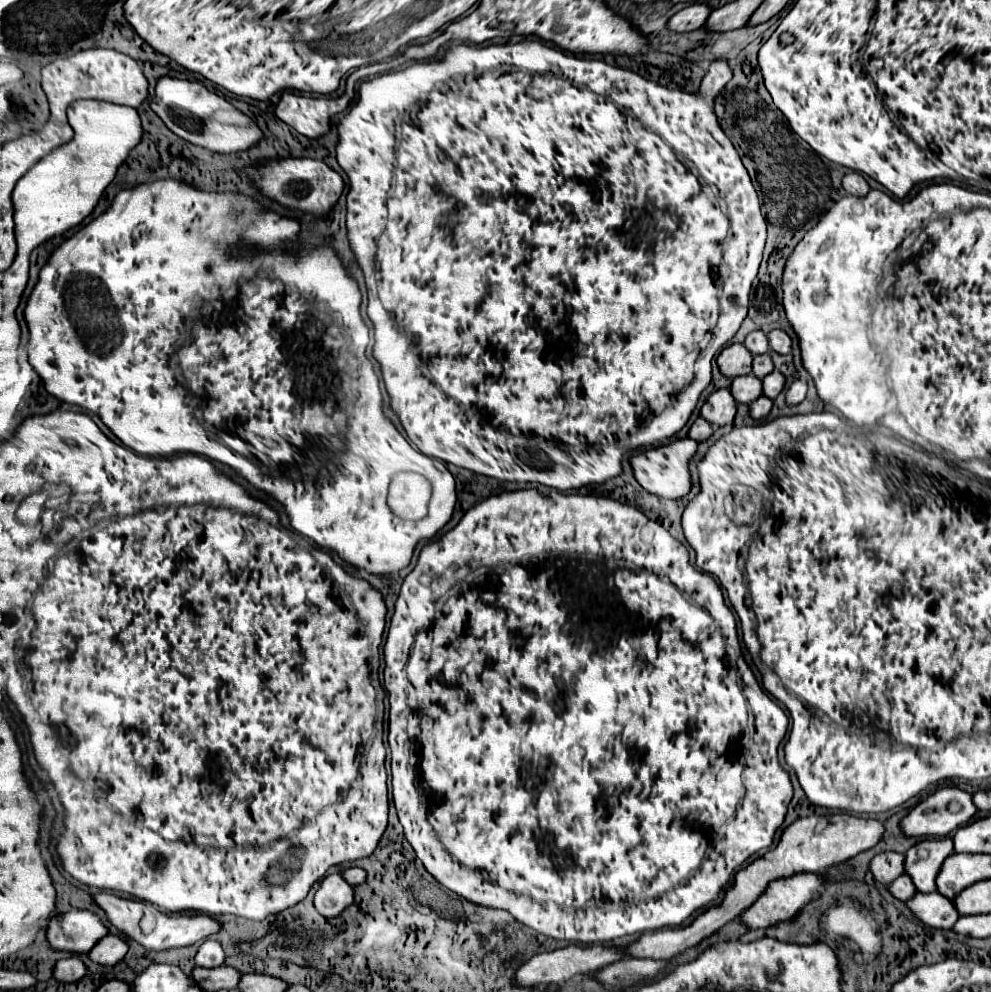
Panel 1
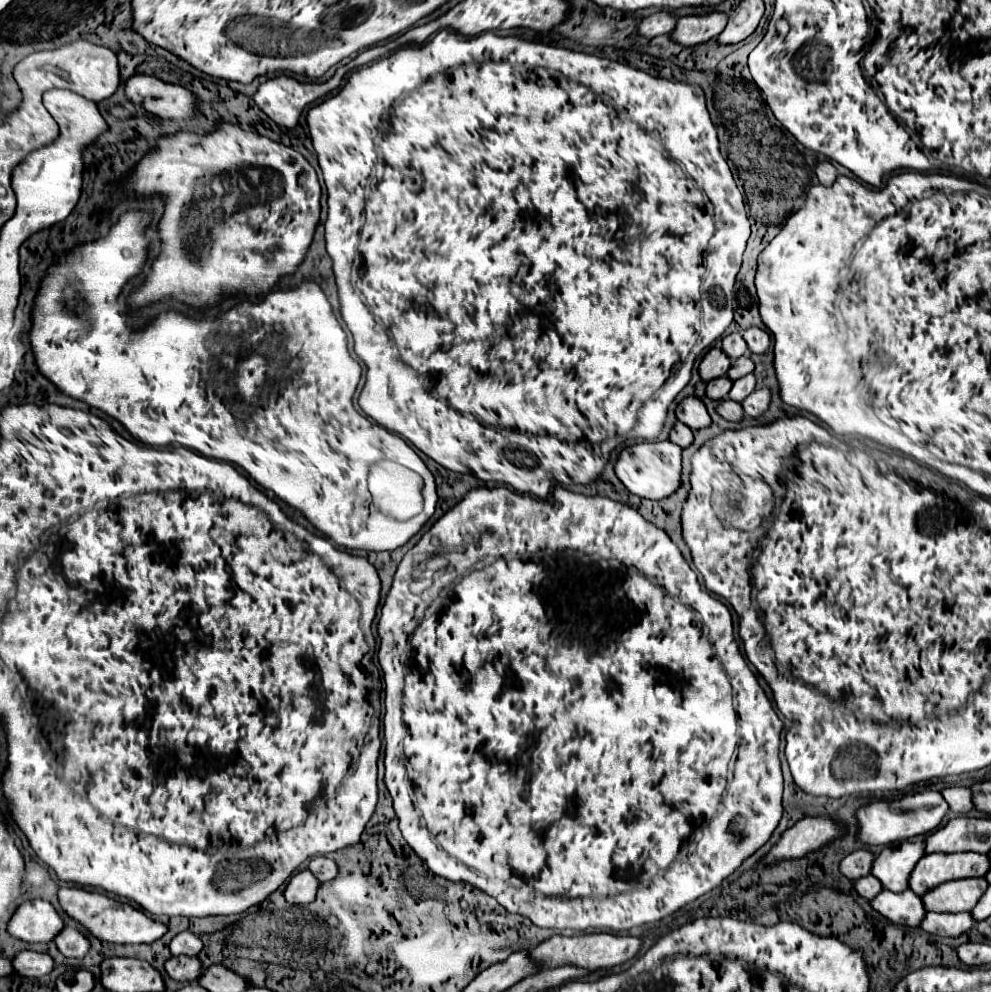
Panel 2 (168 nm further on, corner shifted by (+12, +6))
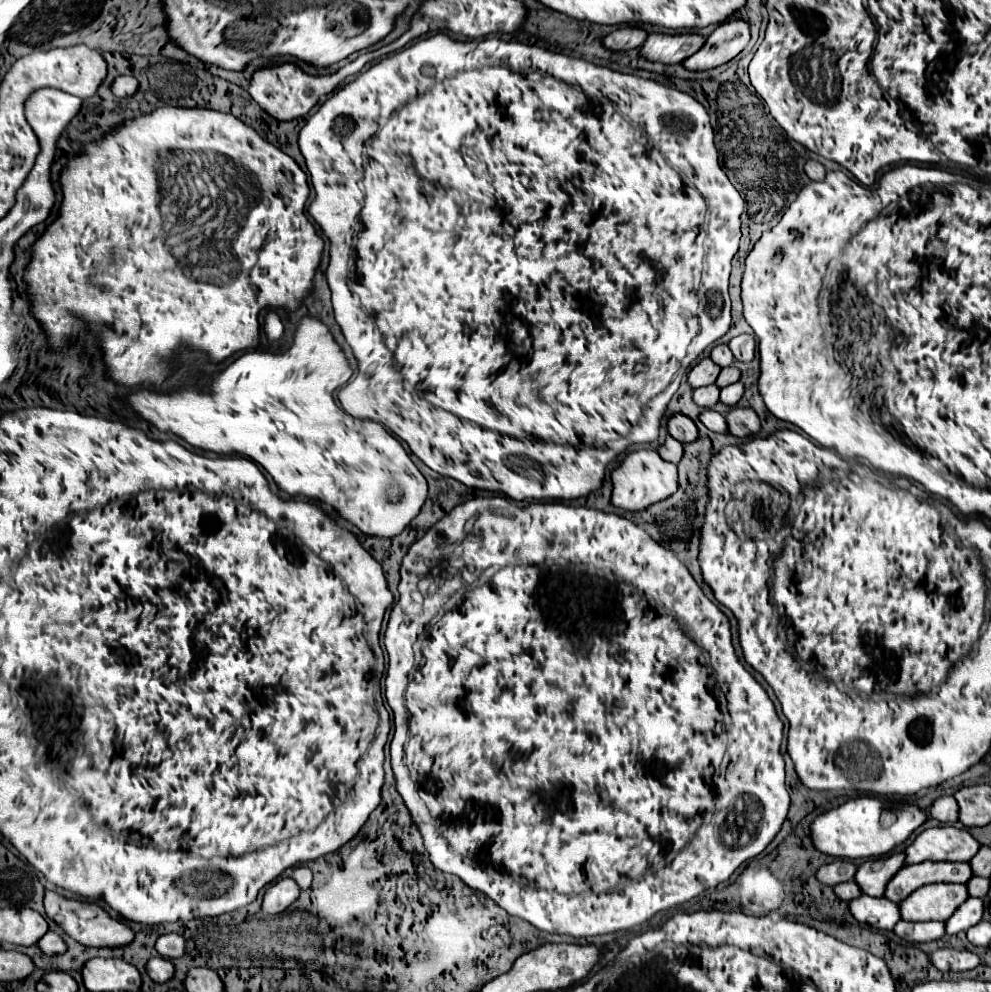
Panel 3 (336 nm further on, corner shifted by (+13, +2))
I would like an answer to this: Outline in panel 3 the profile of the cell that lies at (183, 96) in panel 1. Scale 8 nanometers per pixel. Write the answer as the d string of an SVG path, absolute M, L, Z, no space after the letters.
M119 75L111 83L111 91L115 97L131 97L137 91L137 79L127 77L127 75Z

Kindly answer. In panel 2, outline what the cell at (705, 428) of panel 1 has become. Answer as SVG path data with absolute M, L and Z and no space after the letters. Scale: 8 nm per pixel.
M676 421L674 429L670 431L670 441L676 441L680 447L688 447L694 439L694 431L688 425L682 425L680 421Z

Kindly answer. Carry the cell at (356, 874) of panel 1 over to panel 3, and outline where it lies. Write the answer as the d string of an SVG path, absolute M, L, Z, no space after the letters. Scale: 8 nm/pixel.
M295 867L291 879L299 885L299 889L309 889L311 879L313 879L313 873L307 867Z

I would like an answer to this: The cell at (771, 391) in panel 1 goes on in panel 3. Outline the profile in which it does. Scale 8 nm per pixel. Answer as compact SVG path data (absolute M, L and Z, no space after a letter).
M737 381L737 383L721 389L721 399L719 399L719 401L721 401L723 405L727 405L727 407L735 407L741 397L743 397L743 383Z

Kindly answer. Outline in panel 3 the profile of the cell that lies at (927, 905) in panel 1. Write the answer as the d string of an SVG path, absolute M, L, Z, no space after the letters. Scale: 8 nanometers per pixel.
M857 897L849 901L849 911L859 923L867 923L881 931L891 931L893 925L901 919L901 915L897 913L897 905L885 901L885 897Z

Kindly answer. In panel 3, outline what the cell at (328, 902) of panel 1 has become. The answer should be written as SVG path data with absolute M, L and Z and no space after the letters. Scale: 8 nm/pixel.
M283 877L279 881L275 881L263 895L263 911L265 913L281 913L285 911L297 897L299 897L301 889L297 889L297 885L293 885L291 877Z

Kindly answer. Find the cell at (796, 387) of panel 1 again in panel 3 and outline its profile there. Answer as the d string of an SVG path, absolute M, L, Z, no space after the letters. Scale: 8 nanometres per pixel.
M737 407L737 409L731 409L727 415L725 415L725 421L727 421L727 431L735 437L753 437L759 433L761 429L761 423L759 423L759 417L753 409L749 407Z

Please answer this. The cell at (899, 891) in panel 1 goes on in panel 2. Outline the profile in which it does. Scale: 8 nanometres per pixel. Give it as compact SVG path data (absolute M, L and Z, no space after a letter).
M866 875L866 877L858 879L858 881L854 883L854 887L856 887L856 891L858 891L862 897L866 897L866 899L870 899L870 901L884 889L882 883L880 883L874 875Z

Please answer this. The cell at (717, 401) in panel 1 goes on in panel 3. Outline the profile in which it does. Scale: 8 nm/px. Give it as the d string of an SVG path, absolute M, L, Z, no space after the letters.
M677 413L677 415L673 415L669 419L667 431L669 431L669 435L673 439L677 439L681 443L693 443L697 439L697 427L695 427L695 423L689 417L681 415L681 413Z

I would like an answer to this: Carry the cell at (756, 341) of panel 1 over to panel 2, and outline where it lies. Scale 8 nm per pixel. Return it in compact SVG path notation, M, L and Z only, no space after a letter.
M730 333L722 339L722 349L724 349L724 353L728 353L730 359L738 359L748 351L748 345L740 333Z

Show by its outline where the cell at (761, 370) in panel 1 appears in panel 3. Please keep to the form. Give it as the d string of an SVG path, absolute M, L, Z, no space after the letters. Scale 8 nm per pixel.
M725 367L725 369L721 369L715 385L723 389L723 387L727 387L727 385L731 385L731 383L737 383L739 377L741 377L741 373L739 373L737 367Z

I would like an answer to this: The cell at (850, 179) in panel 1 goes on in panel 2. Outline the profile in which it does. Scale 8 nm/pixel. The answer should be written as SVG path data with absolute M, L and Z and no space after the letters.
M826 161L826 163L818 163L816 175L818 175L818 179L820 179L822 185L834 185L834 181L838 177L838 171L836 171L836 167L832 163Z

